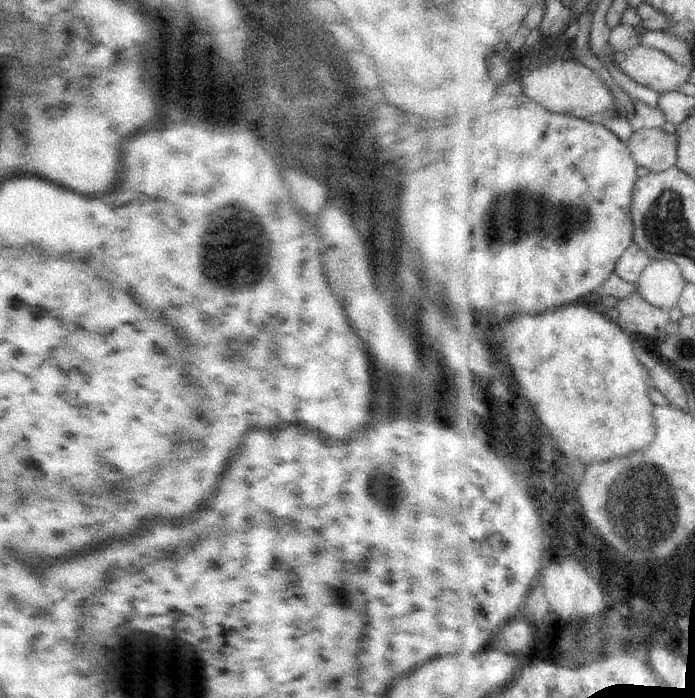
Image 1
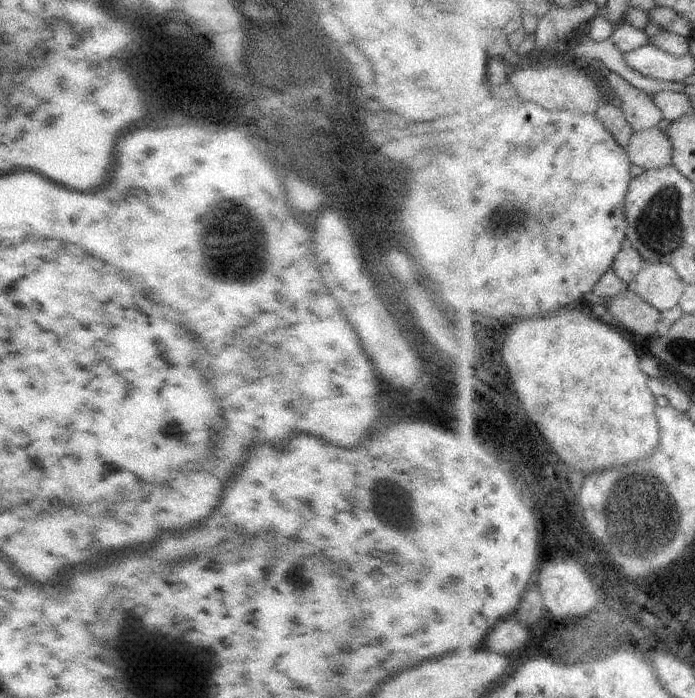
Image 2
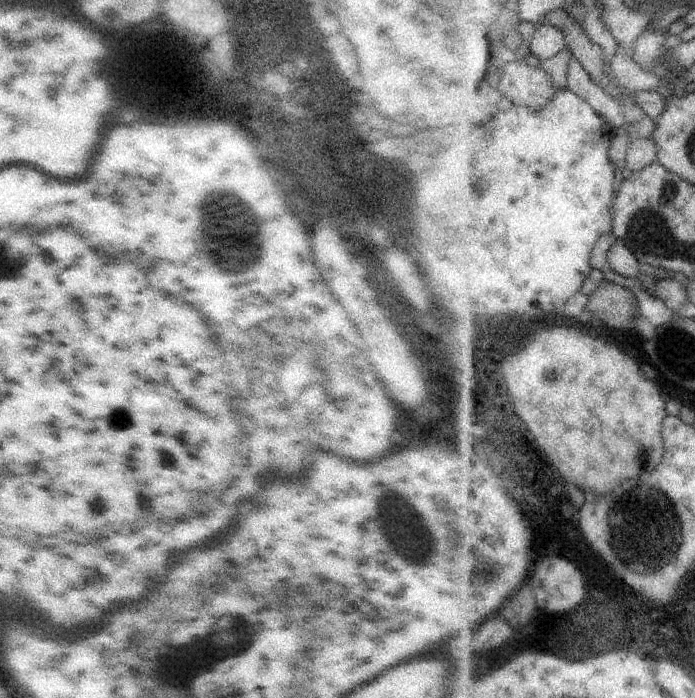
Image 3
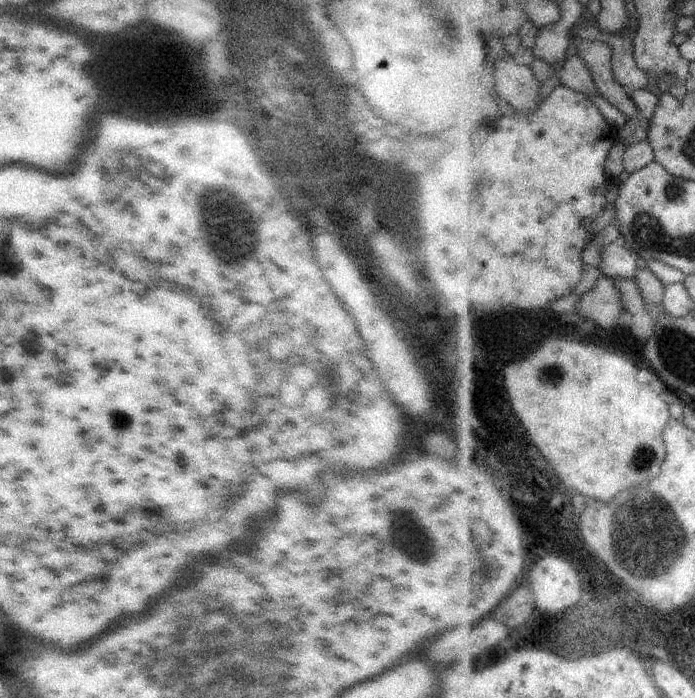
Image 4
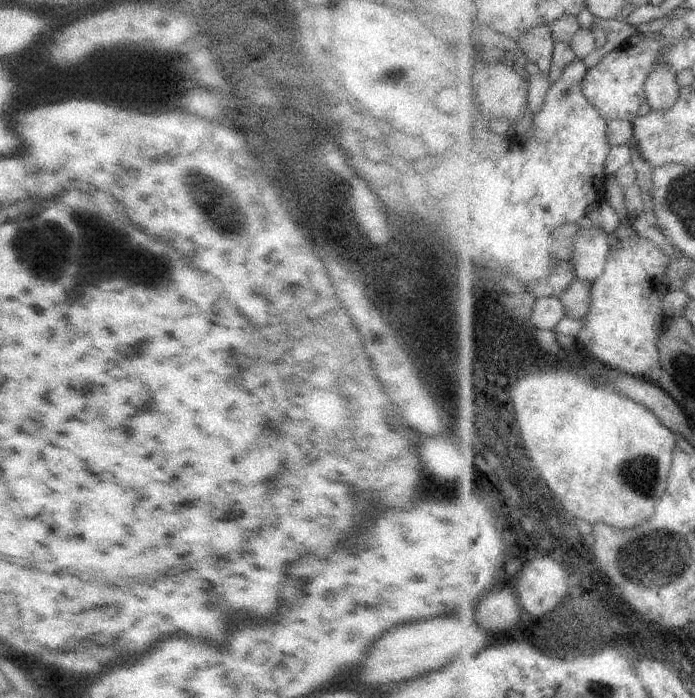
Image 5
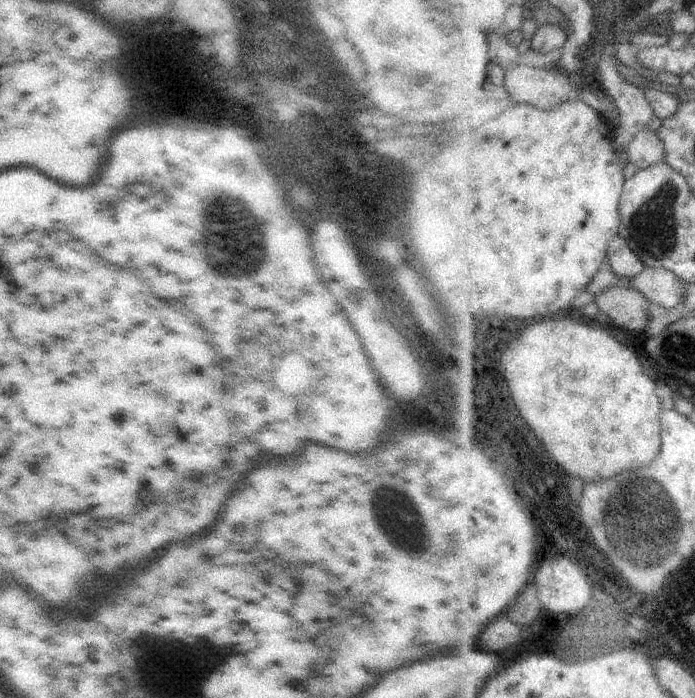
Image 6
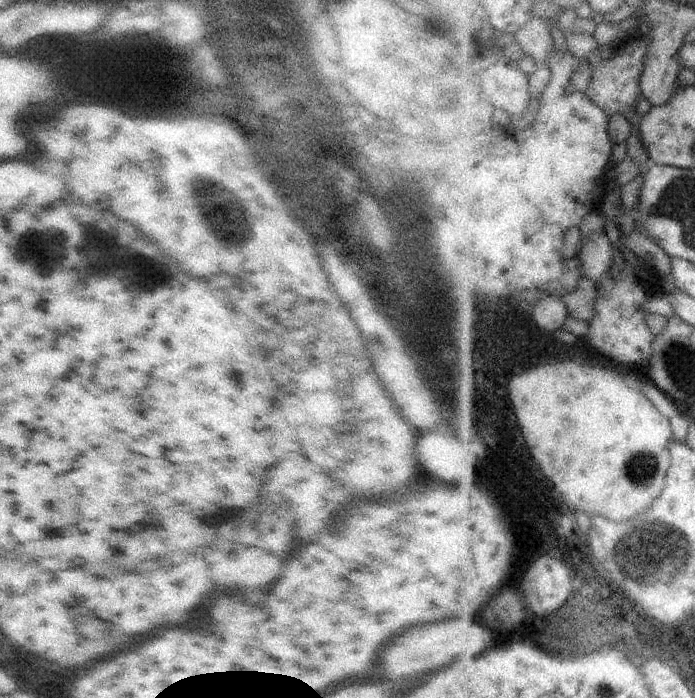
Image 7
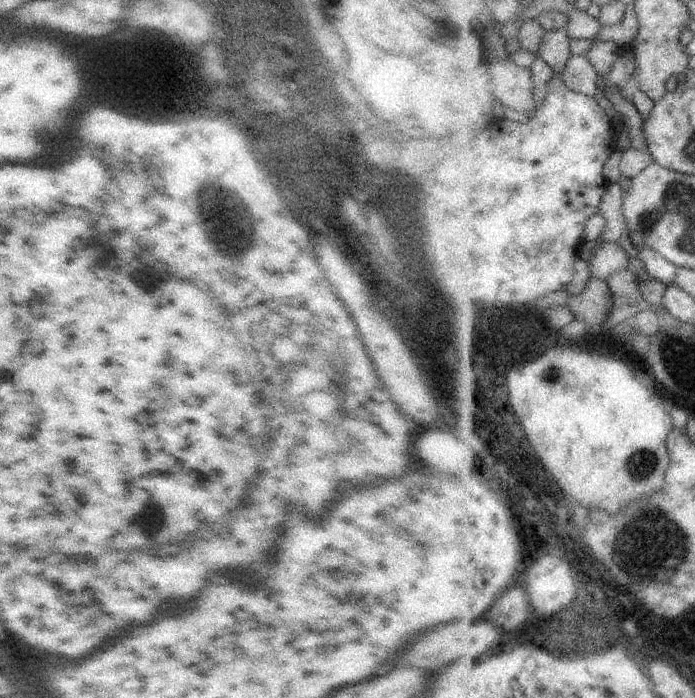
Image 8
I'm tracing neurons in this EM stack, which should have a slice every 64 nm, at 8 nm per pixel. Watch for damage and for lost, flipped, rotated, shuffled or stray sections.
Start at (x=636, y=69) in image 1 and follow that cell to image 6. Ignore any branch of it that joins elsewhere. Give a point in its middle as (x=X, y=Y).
(x=678, y=62)

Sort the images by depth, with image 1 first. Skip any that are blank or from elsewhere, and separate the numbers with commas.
1, 2, 6, 3, 4, 8, 7, 5

